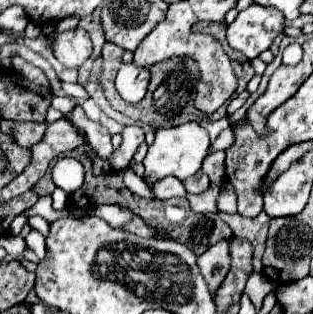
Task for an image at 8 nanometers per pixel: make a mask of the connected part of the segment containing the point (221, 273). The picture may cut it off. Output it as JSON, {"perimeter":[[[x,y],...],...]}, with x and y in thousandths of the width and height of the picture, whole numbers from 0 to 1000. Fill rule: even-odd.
{"perimeter":[[[725,761],[706,768],[706,774],[687,774],[681,787],[668,787],[668,793],[629,825],[636,857],[642,857],[649,882],[655,882],[674,933],[681,933],[681,927],[706,908],[706,895],[719,889],[719,876],[725,876],[725,863],[732,863],[732,831],[738,831],[738,825],[732,825],[732,774],[725,774]]]}

